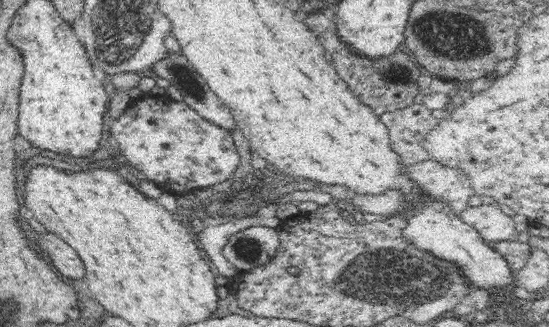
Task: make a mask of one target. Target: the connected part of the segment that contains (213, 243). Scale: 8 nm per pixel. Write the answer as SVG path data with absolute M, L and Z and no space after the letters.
M251 216L243 219L229 220L226 224L202 228L195 239L200 241L204 252L208 254L209 260L216 266L220 275L236 276L234 265L223 256L223 248L230 237L237 232L250 227L261 225L263 220L260 216Z

